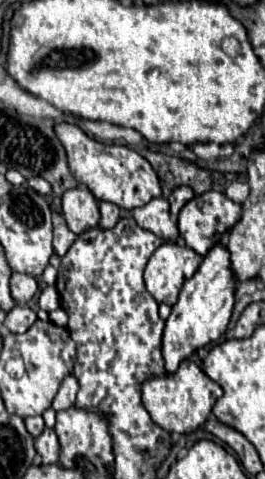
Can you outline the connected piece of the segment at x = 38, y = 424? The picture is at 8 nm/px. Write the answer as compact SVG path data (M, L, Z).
M36 415L36 417L26 417L24 423L26 423L26 429L28 429L28 433L30 433L32 437L38 437L38 435L44 431L44 419L42 419L40 415Z

